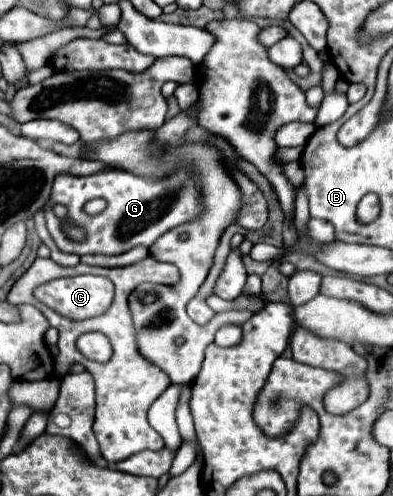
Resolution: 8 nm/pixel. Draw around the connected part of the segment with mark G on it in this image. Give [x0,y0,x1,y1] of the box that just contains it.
[44,171,199,255]

